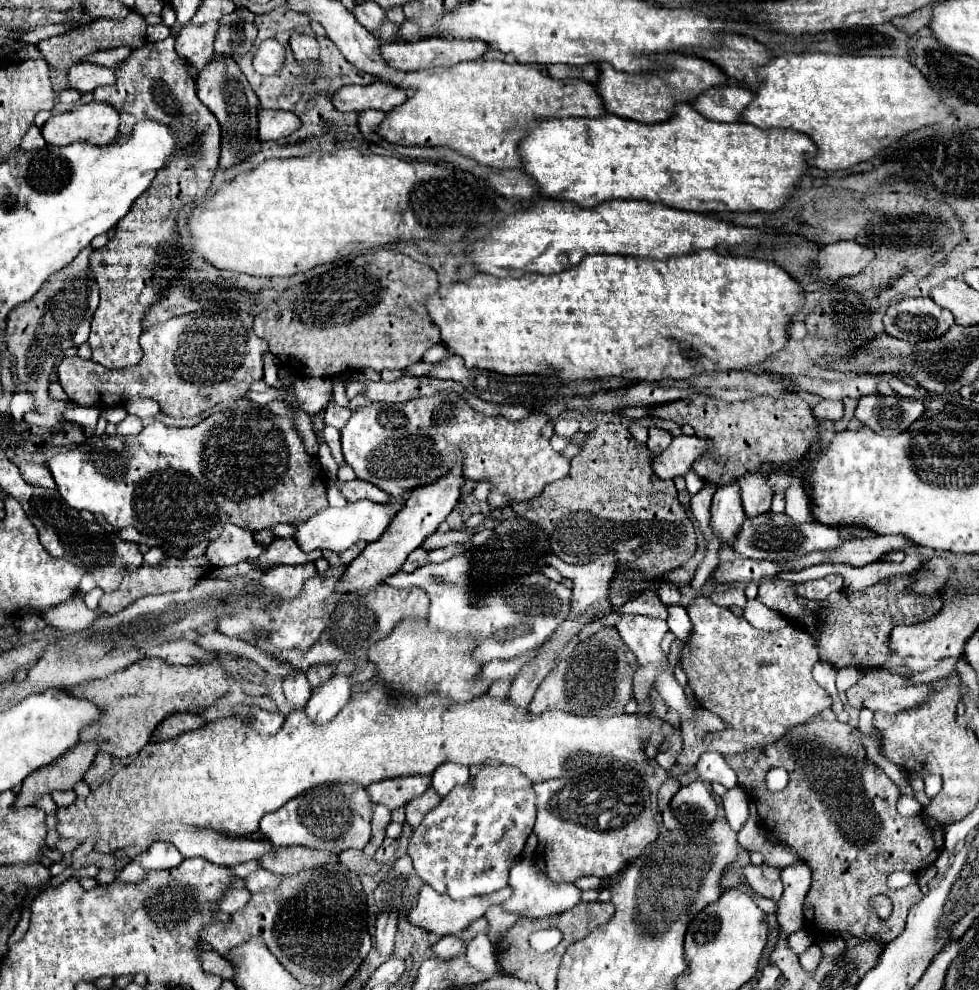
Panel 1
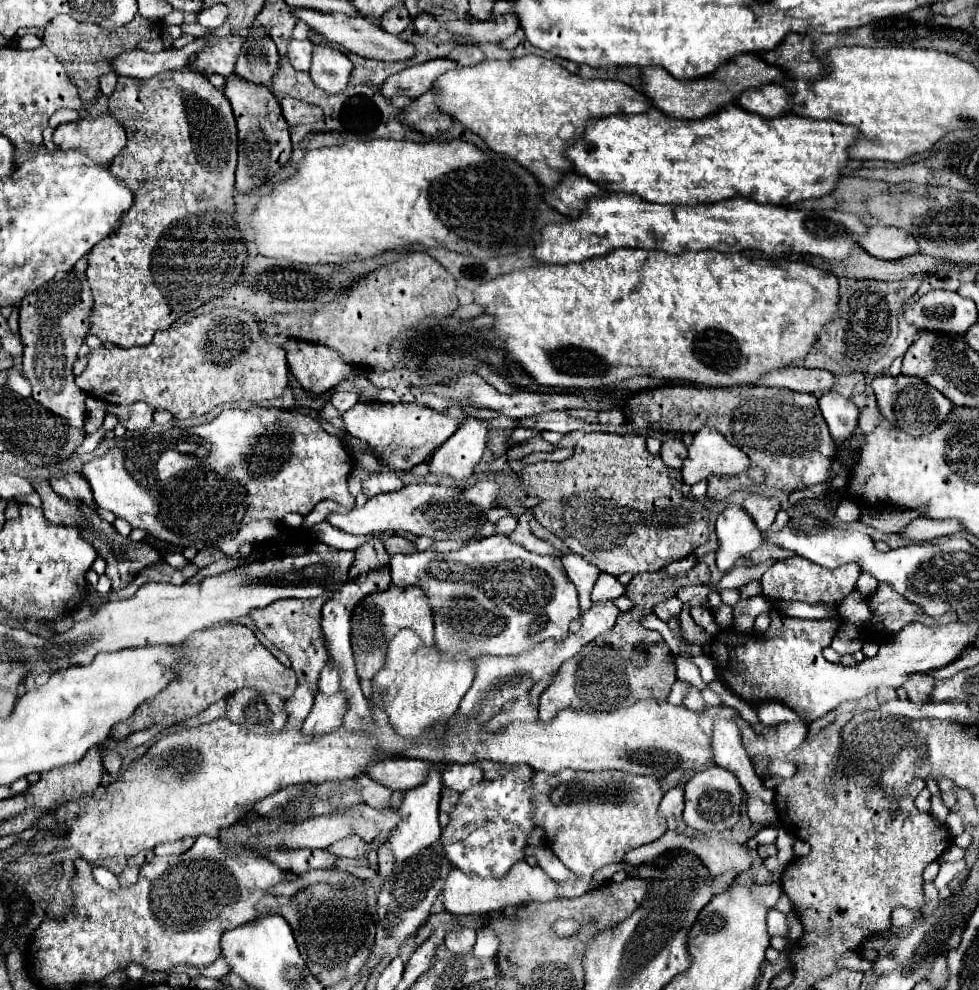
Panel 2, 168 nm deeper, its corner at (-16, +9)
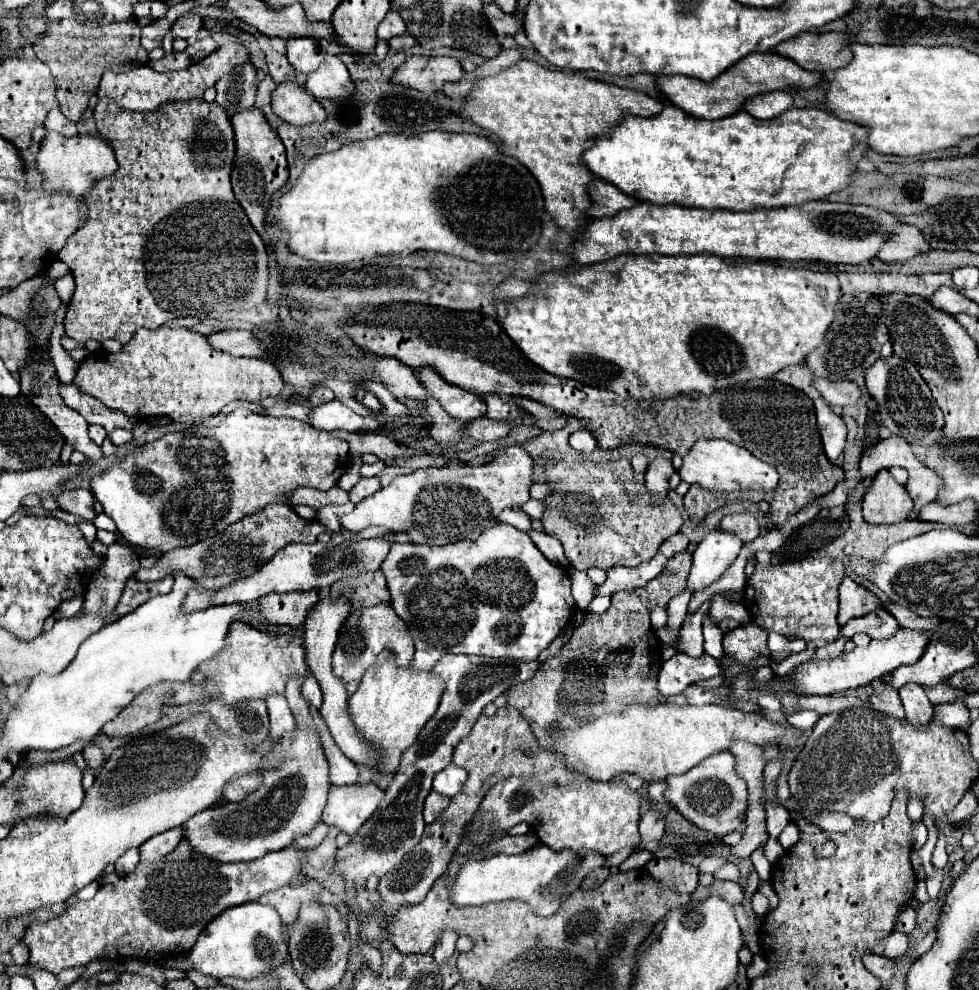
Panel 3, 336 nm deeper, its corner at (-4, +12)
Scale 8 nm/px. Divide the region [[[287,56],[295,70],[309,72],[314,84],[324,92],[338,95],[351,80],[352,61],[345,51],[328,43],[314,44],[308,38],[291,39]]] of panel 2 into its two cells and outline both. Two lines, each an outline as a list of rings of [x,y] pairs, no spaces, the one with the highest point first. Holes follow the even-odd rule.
[[[308,38],[288,41],[287,58],[295,70],[309,72],[313,60],[313,48],[315,48],[315,44]]]
[[[328,43],[315,44],[309,73],[317,88],[332,95],[344,92],[352,70],[352,61],[345,51]]]

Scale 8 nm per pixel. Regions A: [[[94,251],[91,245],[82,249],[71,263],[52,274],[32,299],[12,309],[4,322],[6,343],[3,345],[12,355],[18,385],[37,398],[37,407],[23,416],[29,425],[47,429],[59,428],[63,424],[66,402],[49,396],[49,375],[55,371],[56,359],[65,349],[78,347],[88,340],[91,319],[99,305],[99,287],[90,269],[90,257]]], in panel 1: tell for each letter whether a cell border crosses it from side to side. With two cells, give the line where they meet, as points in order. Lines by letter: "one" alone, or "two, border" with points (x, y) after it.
A: one

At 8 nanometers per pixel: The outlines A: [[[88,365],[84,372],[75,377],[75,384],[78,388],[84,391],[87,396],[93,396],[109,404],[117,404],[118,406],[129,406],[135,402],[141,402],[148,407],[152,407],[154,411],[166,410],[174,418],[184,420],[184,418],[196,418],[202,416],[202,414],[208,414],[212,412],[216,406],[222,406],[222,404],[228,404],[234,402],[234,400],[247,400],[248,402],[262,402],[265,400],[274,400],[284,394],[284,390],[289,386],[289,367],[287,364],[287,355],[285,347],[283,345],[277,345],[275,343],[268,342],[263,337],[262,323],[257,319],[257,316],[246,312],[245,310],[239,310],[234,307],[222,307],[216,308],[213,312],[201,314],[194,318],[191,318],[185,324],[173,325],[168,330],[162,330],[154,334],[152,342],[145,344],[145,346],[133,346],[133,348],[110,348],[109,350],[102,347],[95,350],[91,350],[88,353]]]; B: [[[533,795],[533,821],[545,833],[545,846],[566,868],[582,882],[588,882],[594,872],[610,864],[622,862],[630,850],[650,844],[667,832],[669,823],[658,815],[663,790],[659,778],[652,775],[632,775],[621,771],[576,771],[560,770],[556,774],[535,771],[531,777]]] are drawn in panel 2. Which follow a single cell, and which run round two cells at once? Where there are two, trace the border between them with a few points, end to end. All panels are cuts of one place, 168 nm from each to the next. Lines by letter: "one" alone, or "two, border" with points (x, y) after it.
A: one
B: one

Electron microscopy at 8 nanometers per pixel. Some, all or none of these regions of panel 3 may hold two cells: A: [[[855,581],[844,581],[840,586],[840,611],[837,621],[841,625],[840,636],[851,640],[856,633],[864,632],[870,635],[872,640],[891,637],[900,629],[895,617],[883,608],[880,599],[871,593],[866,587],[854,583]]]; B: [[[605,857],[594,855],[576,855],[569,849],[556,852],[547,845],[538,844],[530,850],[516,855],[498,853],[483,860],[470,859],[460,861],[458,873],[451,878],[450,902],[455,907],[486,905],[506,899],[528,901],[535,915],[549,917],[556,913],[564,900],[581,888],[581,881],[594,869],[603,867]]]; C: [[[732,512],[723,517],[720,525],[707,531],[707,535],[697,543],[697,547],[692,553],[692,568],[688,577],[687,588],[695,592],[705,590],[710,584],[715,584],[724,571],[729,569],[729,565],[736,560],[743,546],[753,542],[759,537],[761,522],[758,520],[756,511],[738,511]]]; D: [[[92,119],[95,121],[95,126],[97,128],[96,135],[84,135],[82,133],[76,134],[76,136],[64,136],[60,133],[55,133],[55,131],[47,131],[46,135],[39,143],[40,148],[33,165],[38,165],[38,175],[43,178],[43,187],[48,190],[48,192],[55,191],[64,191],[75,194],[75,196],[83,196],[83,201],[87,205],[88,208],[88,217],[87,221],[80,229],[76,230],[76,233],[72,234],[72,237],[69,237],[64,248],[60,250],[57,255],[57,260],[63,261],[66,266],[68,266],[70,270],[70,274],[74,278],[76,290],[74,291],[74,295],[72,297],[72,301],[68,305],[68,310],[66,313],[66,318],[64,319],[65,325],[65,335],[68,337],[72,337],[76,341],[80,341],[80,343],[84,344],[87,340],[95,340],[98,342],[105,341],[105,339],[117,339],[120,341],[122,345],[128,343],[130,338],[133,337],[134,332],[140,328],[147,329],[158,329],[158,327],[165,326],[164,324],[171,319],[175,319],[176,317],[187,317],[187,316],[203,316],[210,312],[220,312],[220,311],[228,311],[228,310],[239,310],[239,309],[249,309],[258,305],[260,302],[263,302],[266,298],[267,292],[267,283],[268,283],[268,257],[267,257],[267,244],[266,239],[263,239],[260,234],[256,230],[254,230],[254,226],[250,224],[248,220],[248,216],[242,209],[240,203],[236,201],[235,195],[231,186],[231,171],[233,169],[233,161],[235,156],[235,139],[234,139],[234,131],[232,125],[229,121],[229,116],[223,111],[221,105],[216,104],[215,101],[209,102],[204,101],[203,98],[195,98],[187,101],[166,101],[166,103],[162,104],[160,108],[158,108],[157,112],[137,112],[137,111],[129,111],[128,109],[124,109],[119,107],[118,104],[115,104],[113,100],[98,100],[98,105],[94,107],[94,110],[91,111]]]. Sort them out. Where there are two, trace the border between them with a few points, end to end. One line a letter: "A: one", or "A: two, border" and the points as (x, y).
A: two, border (882, 606), (858, 617), (851, 618), (841, 626)
B: one
C: two, border (718, 526), (736, 535), (745, 543)
D: two, border (97, 134), (108, 141), (113, 150), (117, 167), (110, 174), (97, 178), (82, 195)

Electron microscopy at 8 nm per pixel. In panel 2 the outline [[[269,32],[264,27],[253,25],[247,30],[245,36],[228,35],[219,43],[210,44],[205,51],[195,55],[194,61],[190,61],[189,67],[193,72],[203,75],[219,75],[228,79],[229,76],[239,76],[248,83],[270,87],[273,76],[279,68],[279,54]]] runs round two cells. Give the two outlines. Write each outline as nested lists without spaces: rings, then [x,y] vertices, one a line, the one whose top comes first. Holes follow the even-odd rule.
[[[253,25],[247,30],[243,51],[238,55],[234,75],[248,83],[270,87],[279,68],[276,44],[264,27]]]
[[[228,35],[219,43],[210,44],[205,51],[195,55],[189,67],[193,72],[203,75],[219,75],[228,79],[234,75],[238,55],[243,51],[245,37],[241,35]]]

